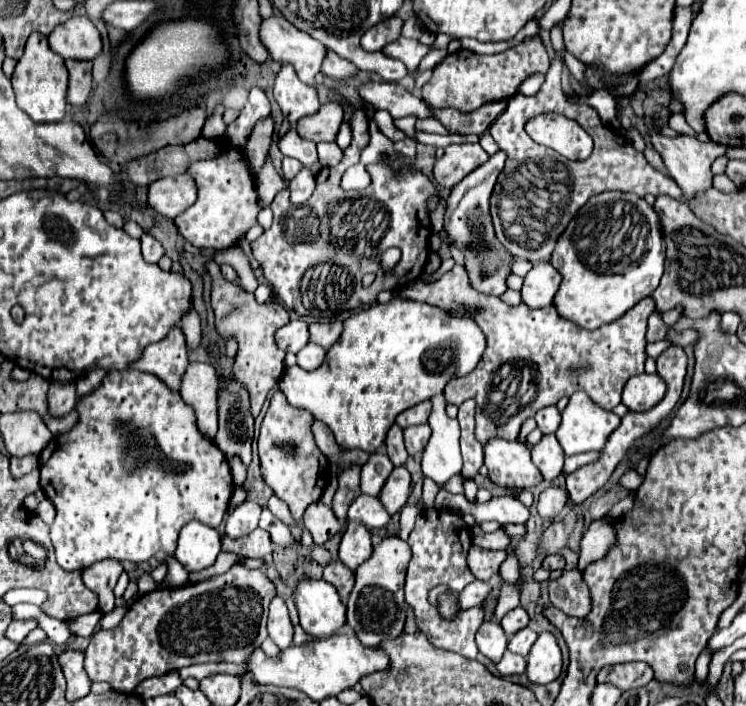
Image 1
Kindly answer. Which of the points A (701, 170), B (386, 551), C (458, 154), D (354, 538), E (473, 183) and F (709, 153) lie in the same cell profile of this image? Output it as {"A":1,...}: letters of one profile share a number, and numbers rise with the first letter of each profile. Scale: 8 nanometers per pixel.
{"A":1,"B":2,"C":3,"D":4,"E":5,"F":1}

